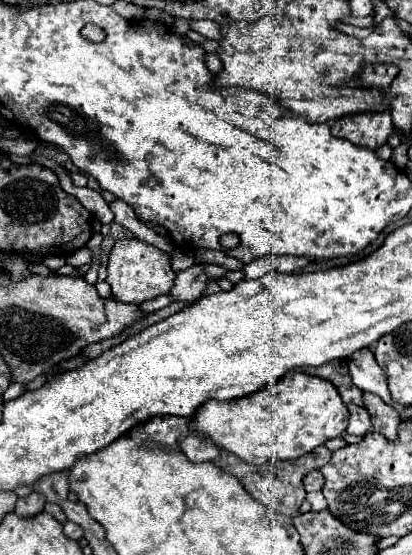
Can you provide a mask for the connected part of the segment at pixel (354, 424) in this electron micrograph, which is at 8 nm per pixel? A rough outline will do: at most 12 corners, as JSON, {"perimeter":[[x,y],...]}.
{"perimeter":[[347,405],[347,433],[363,437],[371,429],[365,407]]}

